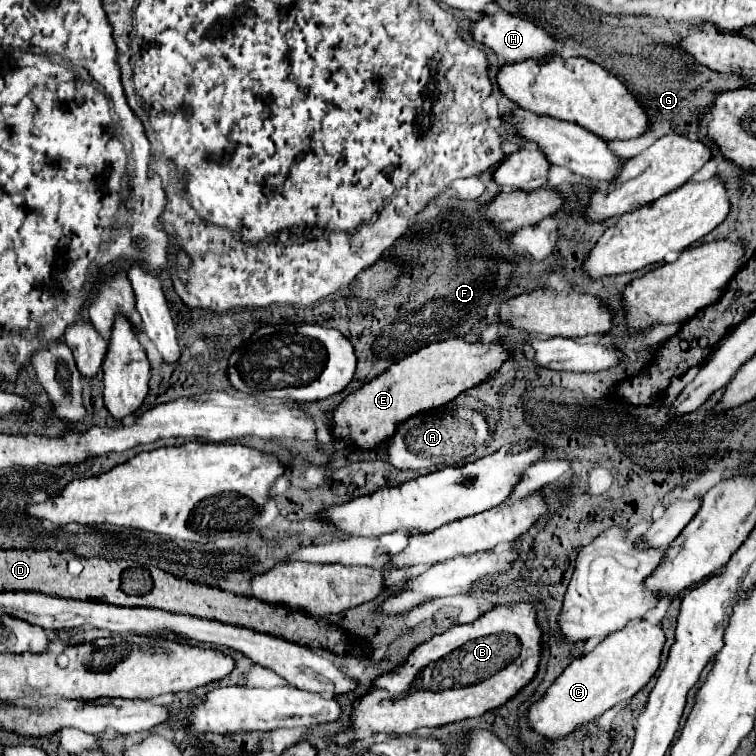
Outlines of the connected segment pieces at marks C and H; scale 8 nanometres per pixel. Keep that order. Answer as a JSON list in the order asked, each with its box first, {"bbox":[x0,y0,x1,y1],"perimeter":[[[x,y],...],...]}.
[{"bbox":[529,619,667,737],"perimeter":[[[647,619],[633,621],[627,627],[607,635],[593,651],[573,659],[571,665],[561,673],[561,677],[549,687],[545,697],[539,699],[535,705],[531,705],[531,709],[529,709],[531,727],[543,737],[563,737],[563,735],[575,731],[579,725],[585,725],[585,723],[593,721],[595,717],[603,715],[607,709],[615,707],[623,699],[631,699],[641,687],[647,685],[647,681],[659,669],[661,651],[663,651],[665,641],[667,641],[667,637],[665,637],[661,623],[649,623]]]},{"bbox":[473,11,555,63],"perimeter":[[[505,11],[493,13],[493,15],[485,15],[485,19],[475,21],[473,23],[473,37],[479,43],[485,43],[489,49],[493,49],[503,61],[507,63],[515,63],[515,61],[527,61],[527,59],[543,59],[549,55],[555,55],[555,37],[549,35],[545,29],[541,29],[539,25],[525,21],[521,17],[509,15]]]}]

